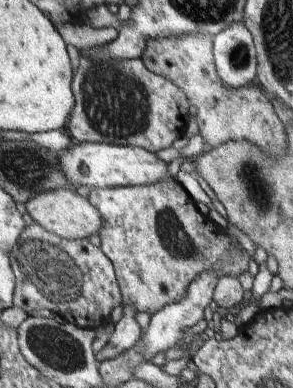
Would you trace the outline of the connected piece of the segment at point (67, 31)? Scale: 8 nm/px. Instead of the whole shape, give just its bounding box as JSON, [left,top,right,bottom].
[53,22,121,51]

